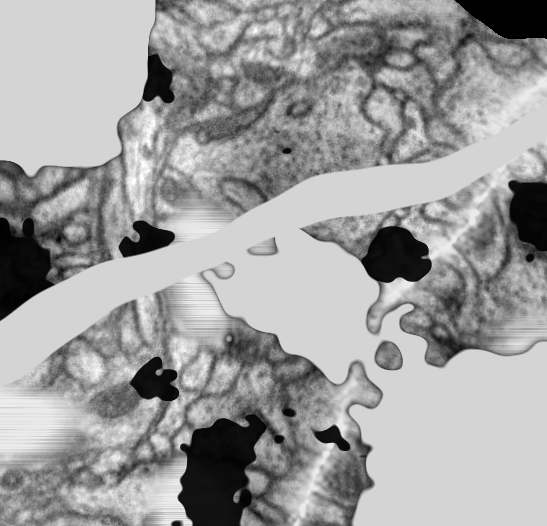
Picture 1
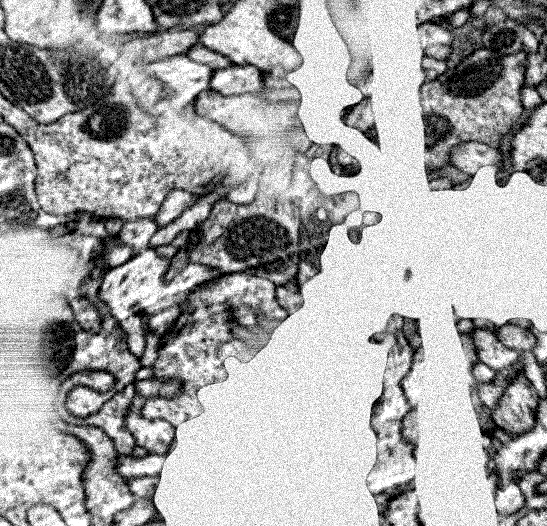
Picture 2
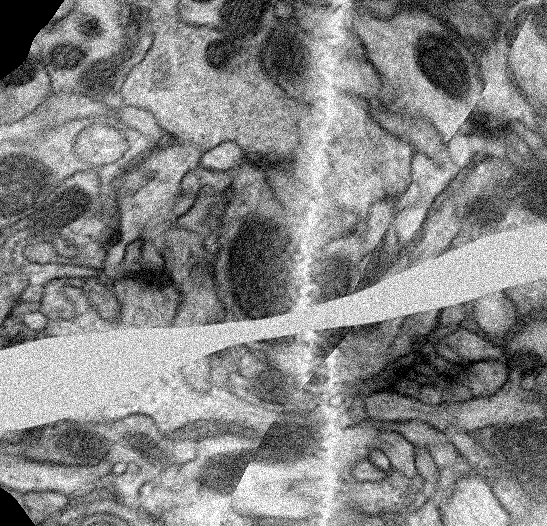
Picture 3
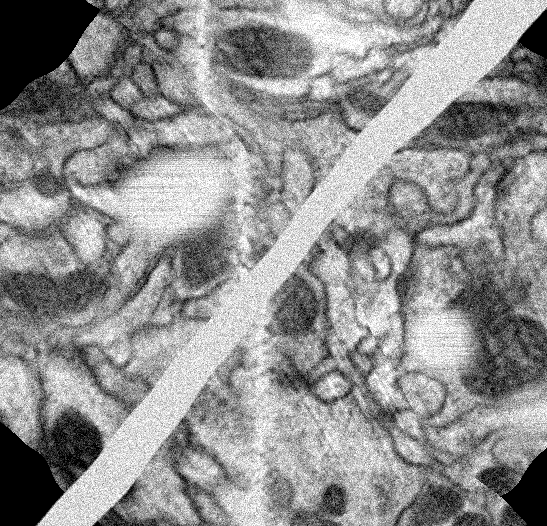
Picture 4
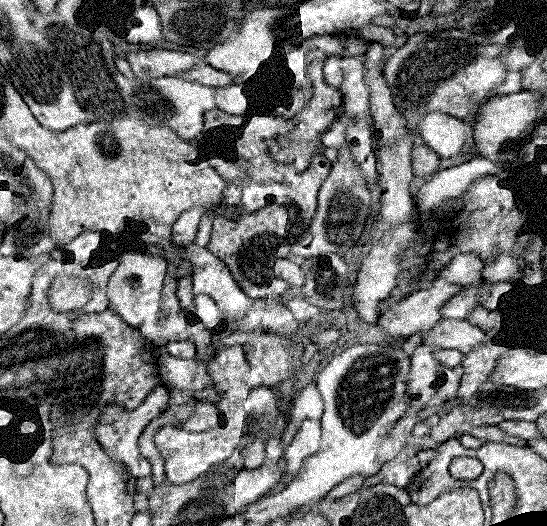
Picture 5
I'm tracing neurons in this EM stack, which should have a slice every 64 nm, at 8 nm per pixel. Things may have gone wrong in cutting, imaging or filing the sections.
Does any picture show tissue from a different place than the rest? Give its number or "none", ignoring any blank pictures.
none

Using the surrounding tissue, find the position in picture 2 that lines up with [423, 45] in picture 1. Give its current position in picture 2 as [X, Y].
[127, 506]

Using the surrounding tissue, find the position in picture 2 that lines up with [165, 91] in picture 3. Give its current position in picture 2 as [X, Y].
[78, 184]

